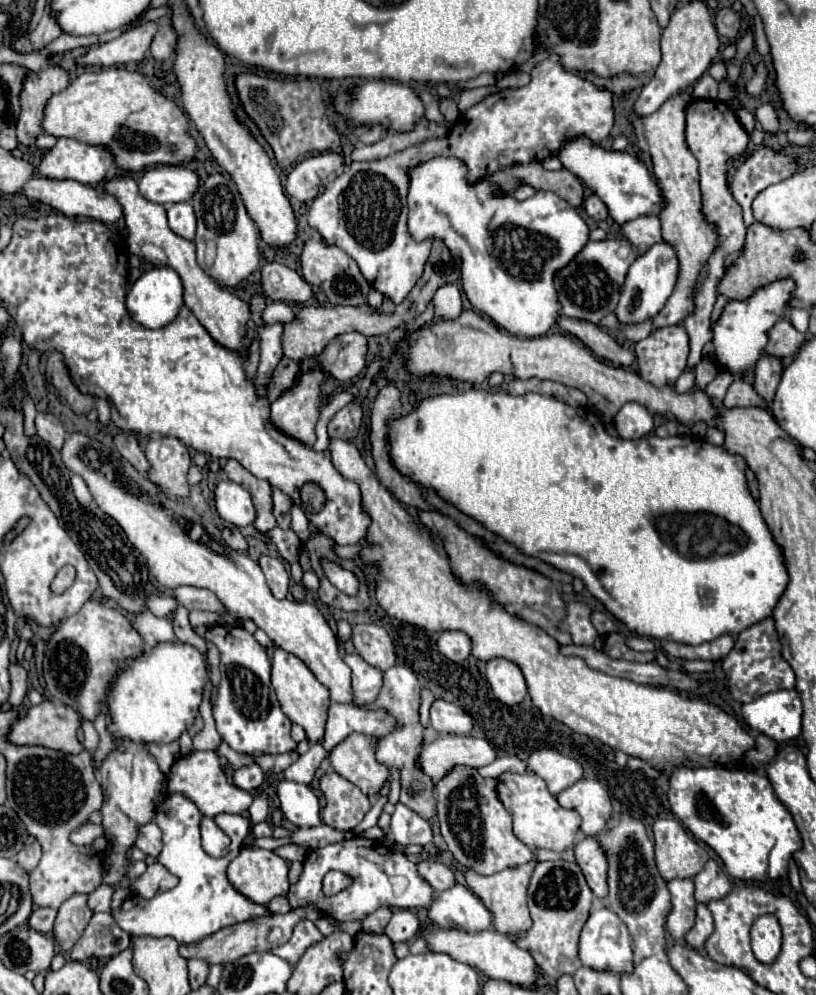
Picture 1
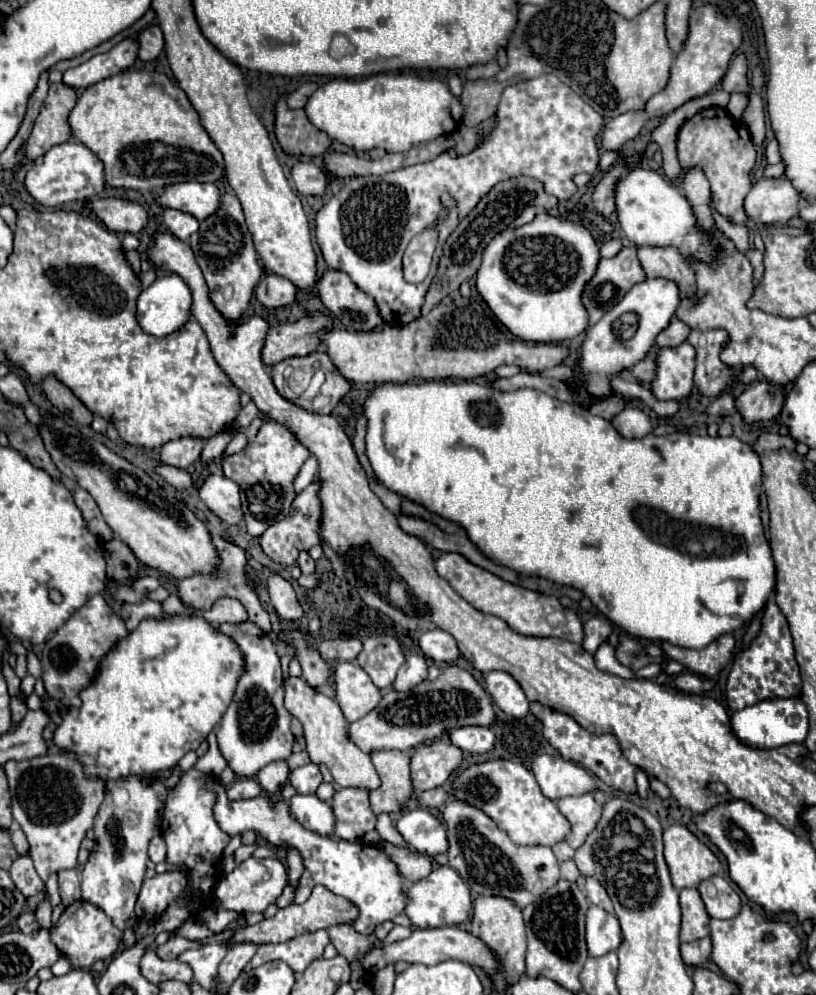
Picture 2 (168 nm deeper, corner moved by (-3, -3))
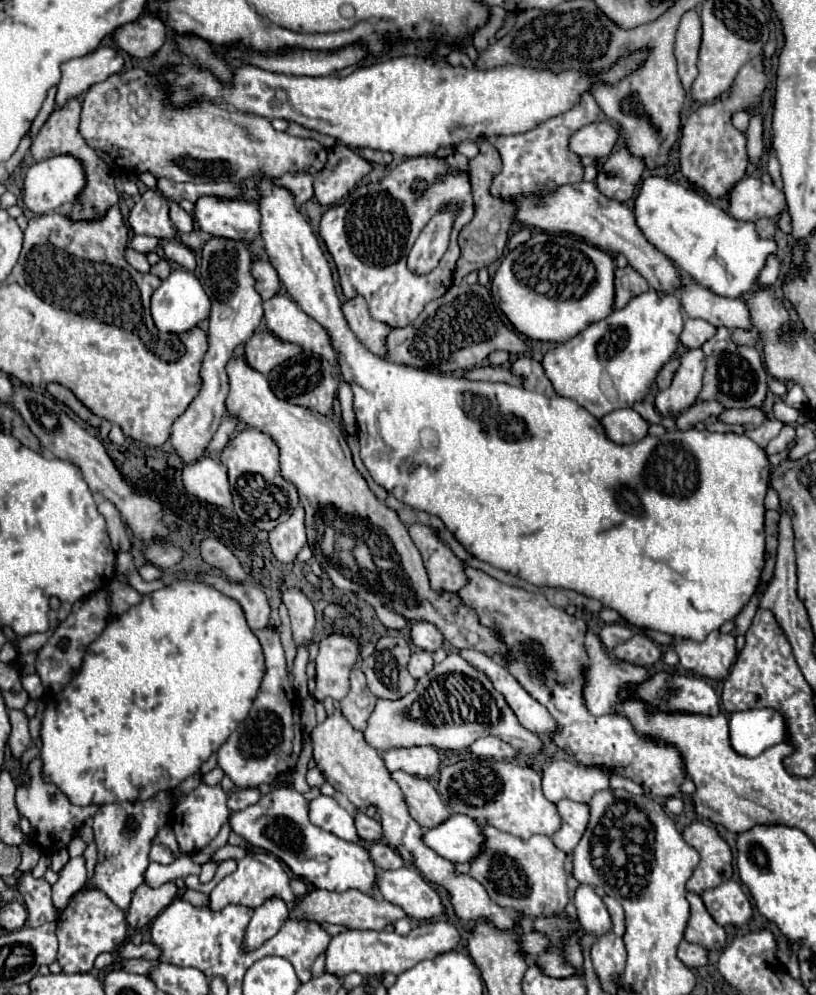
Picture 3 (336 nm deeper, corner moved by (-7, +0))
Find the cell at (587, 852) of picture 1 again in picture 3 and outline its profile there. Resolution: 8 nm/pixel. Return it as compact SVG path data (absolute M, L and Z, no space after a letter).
M610 895L604 897L604 903L606 903L608 913L610 913L610 917L612 917L612 931L614 931L618 937L624 935L624 909L622 909L622 905L620 905L614 897L610 897Z

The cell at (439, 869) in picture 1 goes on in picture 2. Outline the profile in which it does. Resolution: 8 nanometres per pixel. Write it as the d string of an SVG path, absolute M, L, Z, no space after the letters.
M382 842L382 852L398 866L398 872L406 882L416 882L432 872L432 860L424 854L418 854L416 850Z

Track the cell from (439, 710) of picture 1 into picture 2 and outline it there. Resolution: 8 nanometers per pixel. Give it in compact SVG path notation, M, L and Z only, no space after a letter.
M464 726L450 732L450 742L468 754L486 754L496 744L496 734L490 728Z

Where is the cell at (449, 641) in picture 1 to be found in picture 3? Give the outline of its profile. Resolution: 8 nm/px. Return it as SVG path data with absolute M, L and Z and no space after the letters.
M414 623L412 625L412 641L416 647L424 651L436 651L444 647L444 635L432 623Z

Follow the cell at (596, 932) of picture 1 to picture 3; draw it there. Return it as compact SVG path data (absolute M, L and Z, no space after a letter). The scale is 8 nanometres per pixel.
M590 885L578 887L574 903L578 909L578 921L588 935L602 937L612 931L612 919L606 911L606 905L602 903L602 899L594 893Z

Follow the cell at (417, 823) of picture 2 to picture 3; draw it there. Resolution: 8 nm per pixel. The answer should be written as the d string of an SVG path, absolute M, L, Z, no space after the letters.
M452 813L440 825L424 829L422 841L448 861L468 863L474 855L478 855L478 847L482 845L482 833L478 831L478 823L474 819Z

